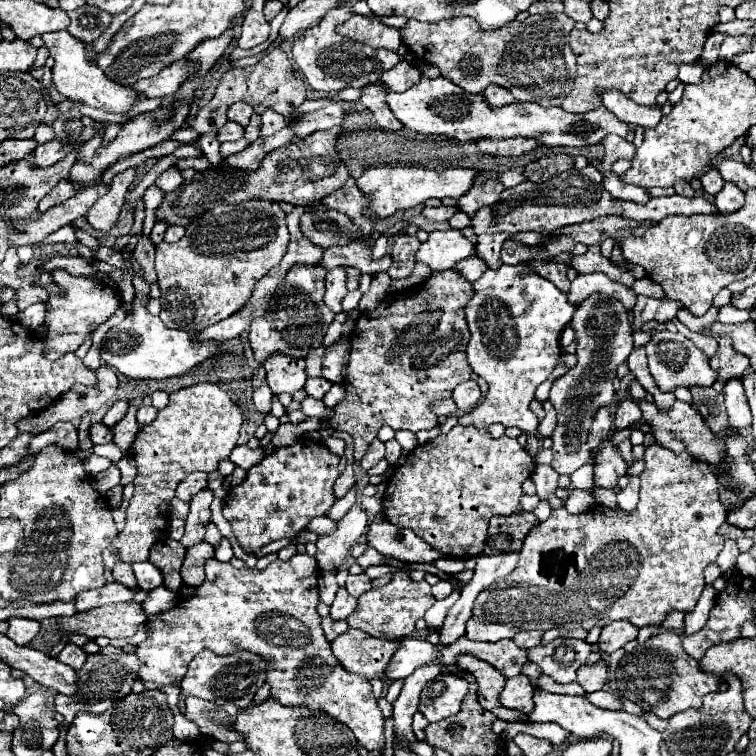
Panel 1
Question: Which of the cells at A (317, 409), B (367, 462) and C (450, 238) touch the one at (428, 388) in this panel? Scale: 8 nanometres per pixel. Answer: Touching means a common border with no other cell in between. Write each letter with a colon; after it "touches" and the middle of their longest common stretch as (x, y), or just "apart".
A: touches (333, 414)
B: touches (367, 449)
C: touches (444, 269)

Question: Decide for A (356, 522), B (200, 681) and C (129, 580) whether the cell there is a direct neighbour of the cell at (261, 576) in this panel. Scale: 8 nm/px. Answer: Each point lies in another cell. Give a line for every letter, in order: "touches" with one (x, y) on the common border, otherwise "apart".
A: touches (317, 564)
B: touches (228, 655)
C: apart

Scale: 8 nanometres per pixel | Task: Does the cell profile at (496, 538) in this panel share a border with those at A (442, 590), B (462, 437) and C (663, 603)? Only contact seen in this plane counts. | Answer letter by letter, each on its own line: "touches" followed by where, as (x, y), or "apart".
A: apart
B: touches (489, 522)
C: touches (526, 535)

